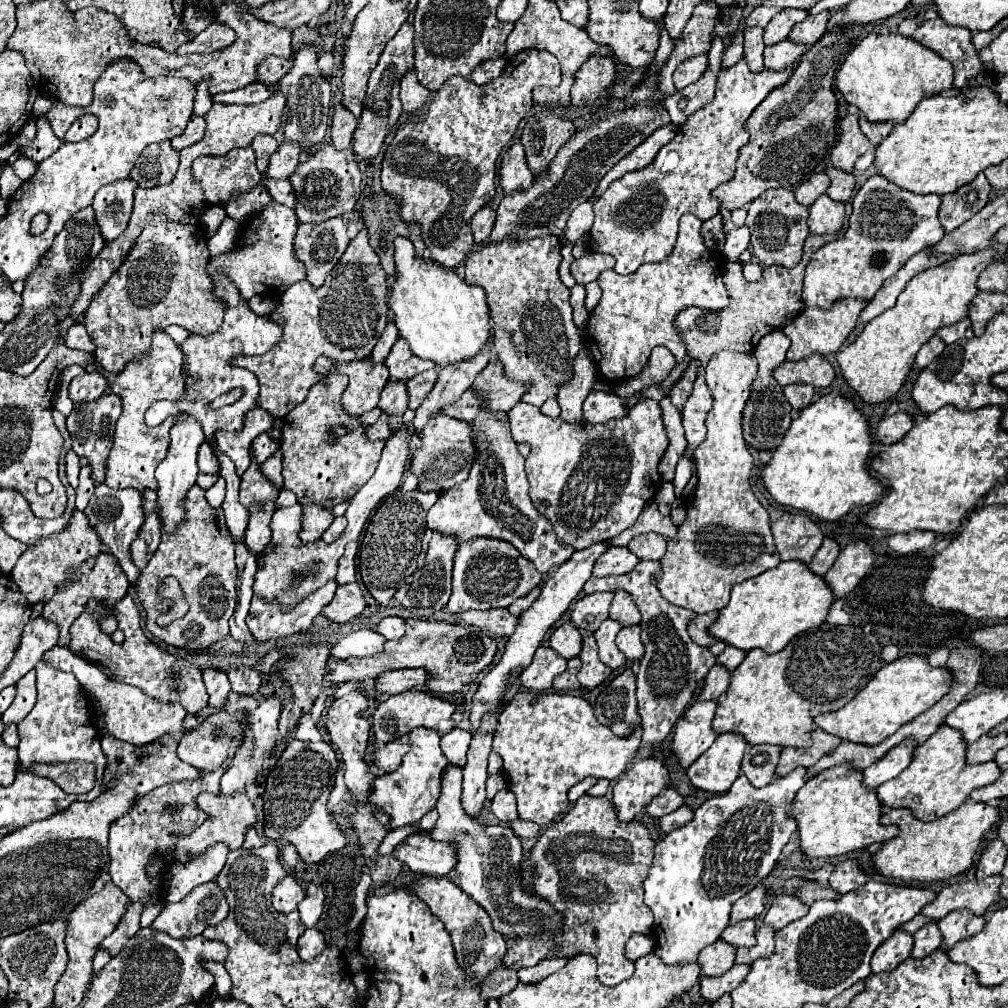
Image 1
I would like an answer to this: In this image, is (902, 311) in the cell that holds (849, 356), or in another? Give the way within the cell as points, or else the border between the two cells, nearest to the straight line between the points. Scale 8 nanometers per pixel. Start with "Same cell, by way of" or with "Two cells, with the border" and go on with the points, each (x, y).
Same cell, by way of (857, 358)

